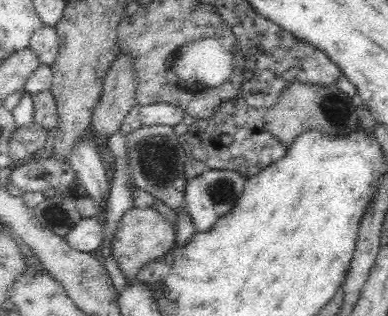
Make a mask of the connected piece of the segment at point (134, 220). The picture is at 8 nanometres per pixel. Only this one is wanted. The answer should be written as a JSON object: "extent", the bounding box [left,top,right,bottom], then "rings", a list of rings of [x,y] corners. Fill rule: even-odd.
{"extent":[111,206,176,282],"rings":[[[133,206],[118,221],[118,226],[111,241],[111,256],[119,264],[126,282],[132,282],[141,266],[166,254],[176,244],[175,226],[155,208]]]}

